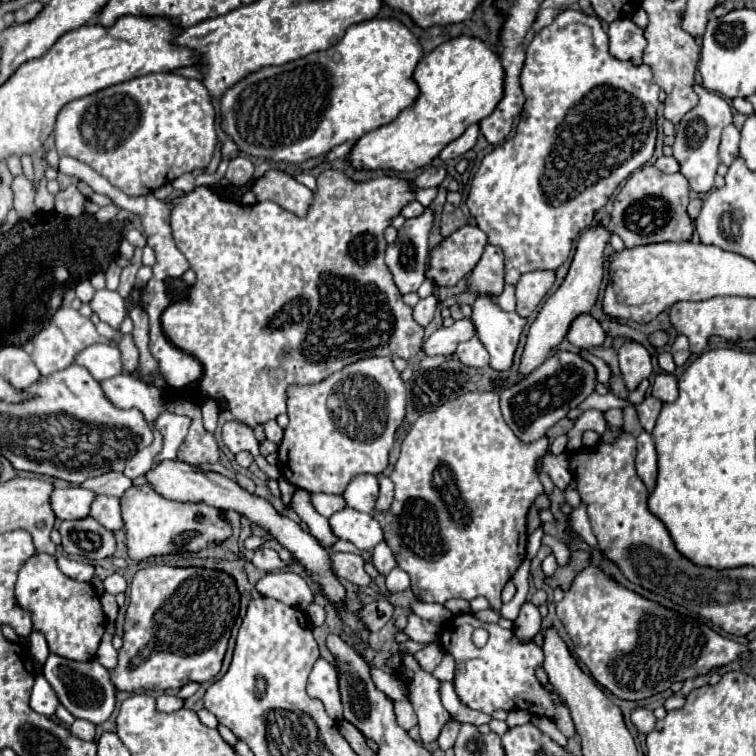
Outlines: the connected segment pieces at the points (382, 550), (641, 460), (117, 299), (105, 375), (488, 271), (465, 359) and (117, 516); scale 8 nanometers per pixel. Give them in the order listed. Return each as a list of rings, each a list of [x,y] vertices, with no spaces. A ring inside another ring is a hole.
[[[383,541],[383,543],[379,543],[373,551],[371,551],[371,555],[373,555],[373,567],[381,573],[381,575],[389,575],[389,571],[393,569],[393,567],[397,567],[397,563],[395,563],[395,559],[393,559],[393,553],[389,551],[389,547],[387,547],[387,543]]]
[[[641,433],[637,437],[637,475],[643,479],[645,487],[653,491],[657,479],[657,451],[649,433]]]
[[[109,289],[95,291],[93,299],[89,301],[89,307],[93,309],[93,313],[99,315],[101,321],[119,329],[123,321],[123,297],[117,291],[109,291]]]
[[[97,343],[93,347],[87,347],[85,351],[81,351],[73,365],[81,365],[85,367],[93,379],[101,381],[101,379],[109,379],[117,373],[121,373],[121,359],[119,359],[119,349],[105,345],[105,343]]]
[[[487,245],[481,261],[471,271],[469,277],[471,291],[489,291],[489,295],[497,297],[503,291],[503,255],[499,247]]]
[[[471,337],[469,341],[459,343],[455,355],[467,367],[485,367],[485,365],[489,365],[489,353],[477,337]]]
[[[97,495],[91,503],[91,511],[89,515],[93,519],[97,519],[103,527],[117,531],[123,529],[123,521],[121,521],[121,509],[119,509],[119,499],[117,497],[109,497],[109,495]]]

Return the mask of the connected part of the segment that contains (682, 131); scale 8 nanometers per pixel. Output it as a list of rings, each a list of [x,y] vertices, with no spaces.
[[[695,85],[695,93],[699,97],[699,103],[695,109],[691,109],[677,125],[675,125],[675,143],[673,143],[673,157],[679,163],[679,173],[687,177],[691,191],[697,195],[705,195],[713,189],[713,179],[719,165],[719,137],[723,127],[727,127],[733,119],[731,105],[717,93],[707,91],[703,85]]]

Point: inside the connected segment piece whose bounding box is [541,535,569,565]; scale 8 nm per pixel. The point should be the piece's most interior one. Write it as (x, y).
(561, 551)

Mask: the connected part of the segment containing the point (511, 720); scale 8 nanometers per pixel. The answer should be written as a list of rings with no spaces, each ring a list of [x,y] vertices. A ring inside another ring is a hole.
[[[509,711],[509,717],[507,717],[507,725],[509,727],[517,727],[517,725],[525,725],[531,721],[531,713],[529,711]]]

